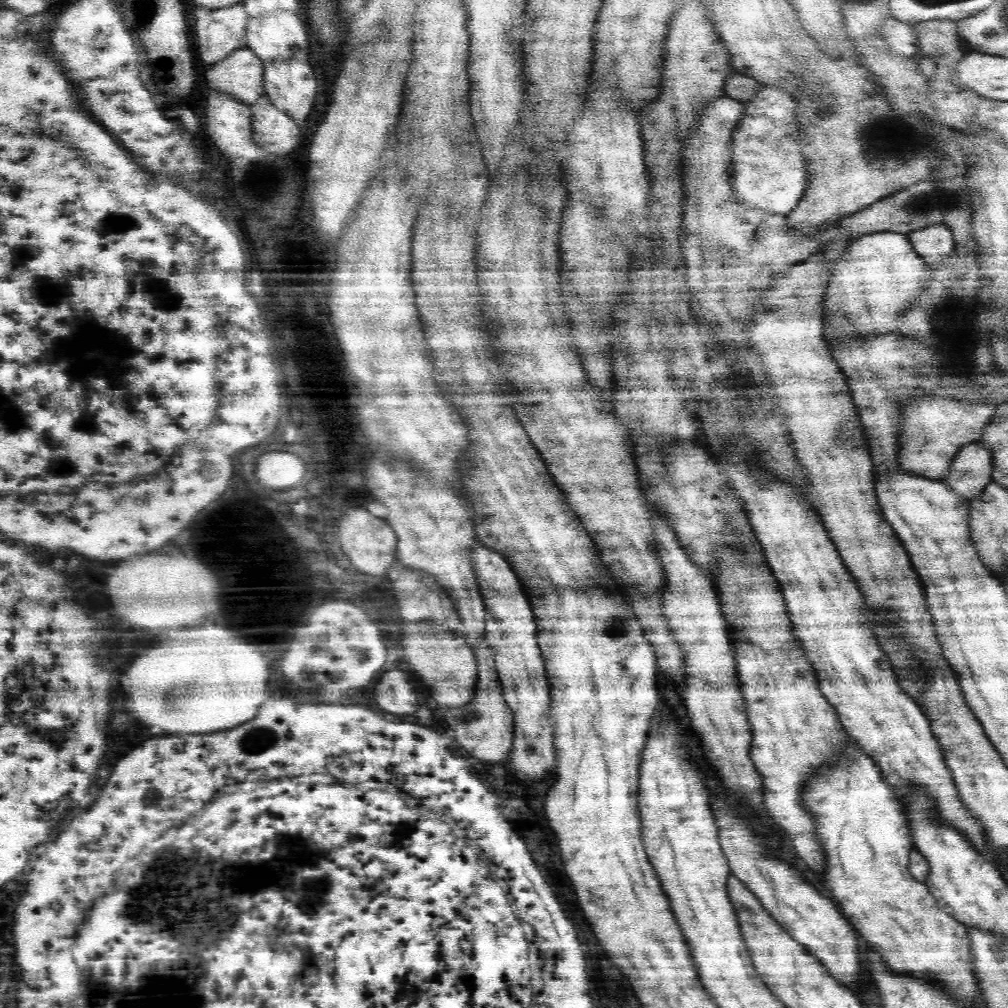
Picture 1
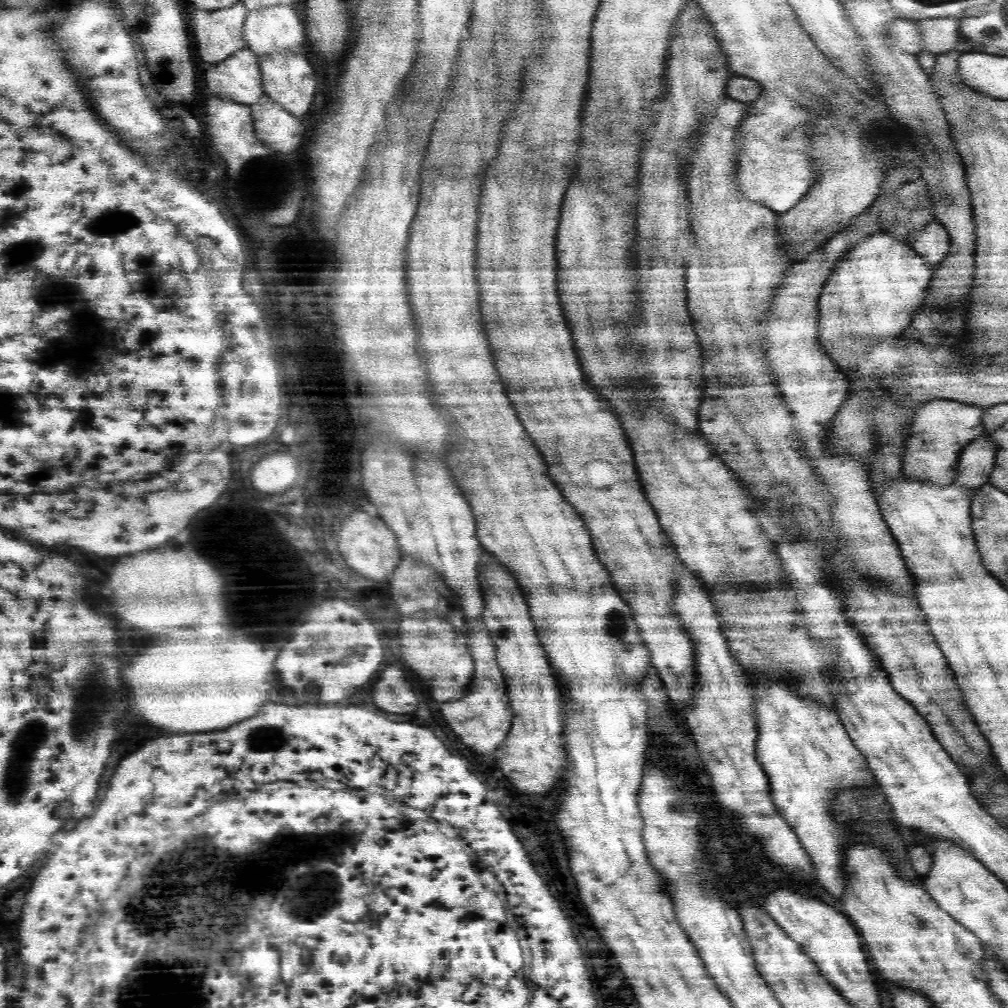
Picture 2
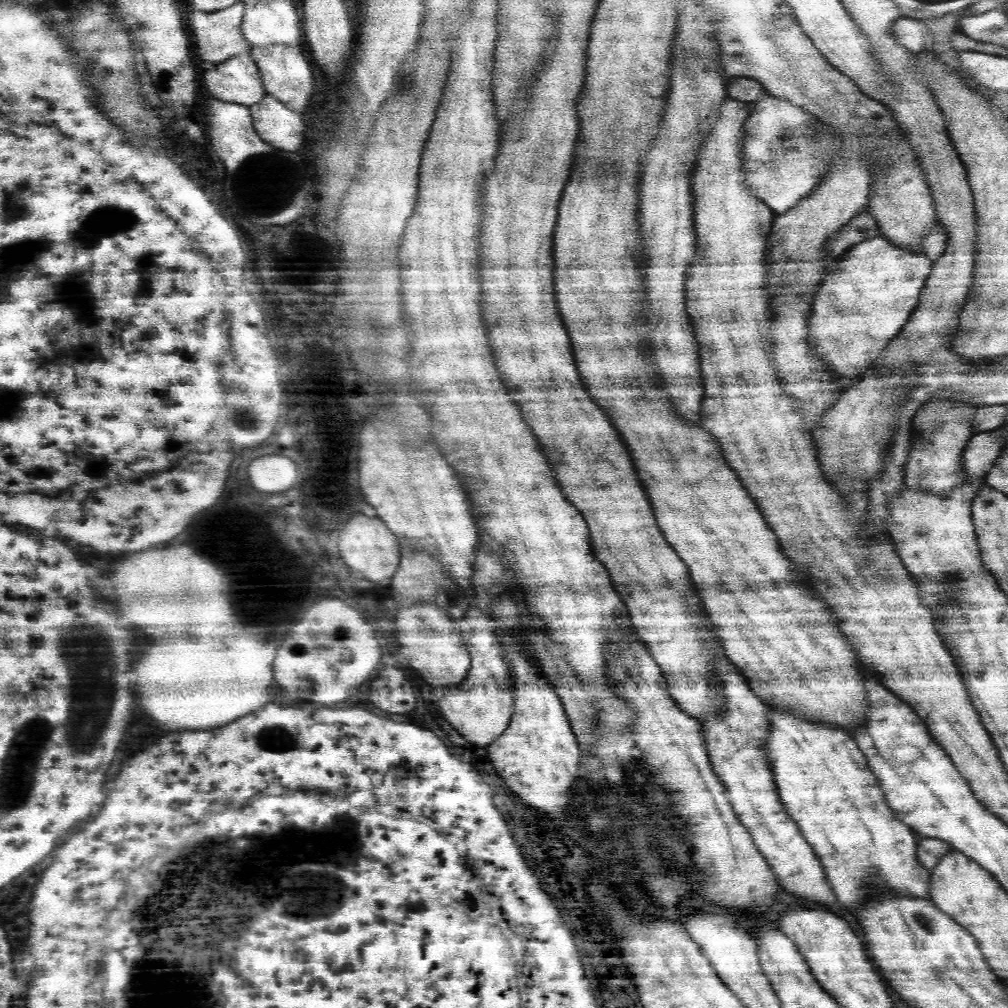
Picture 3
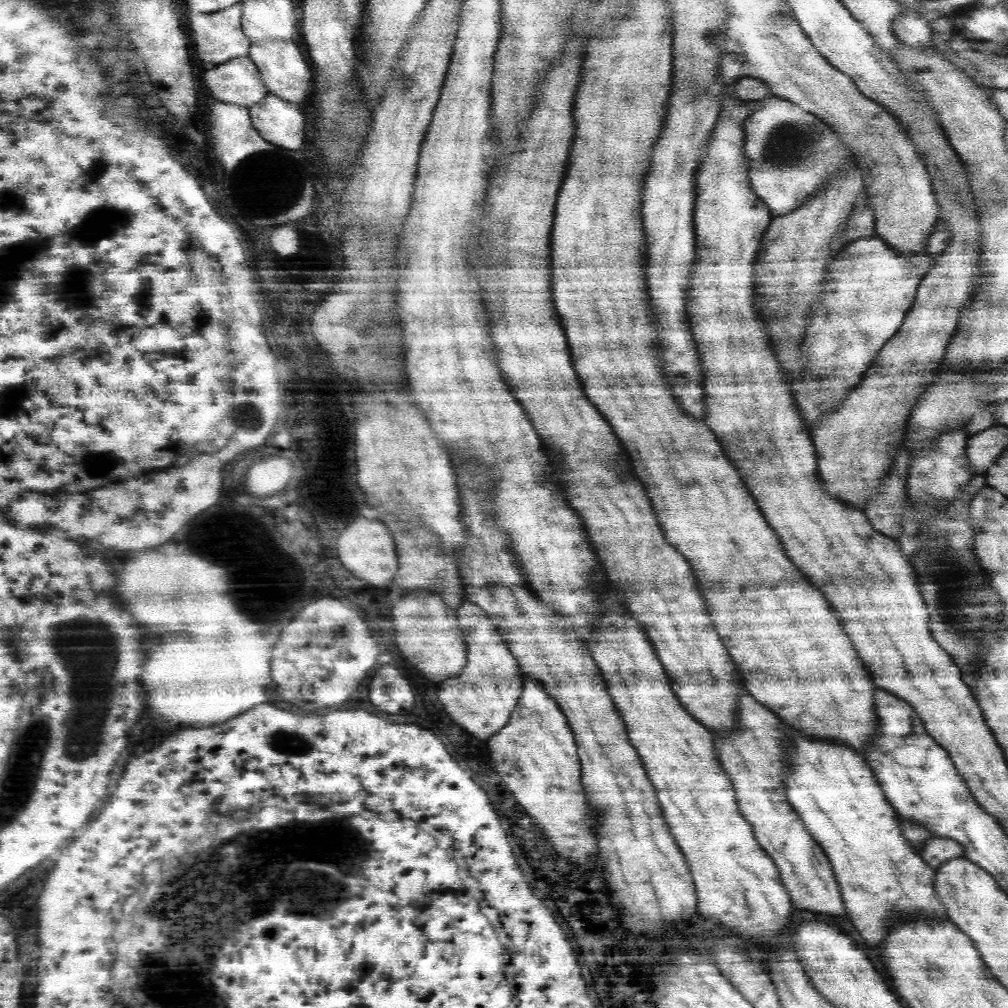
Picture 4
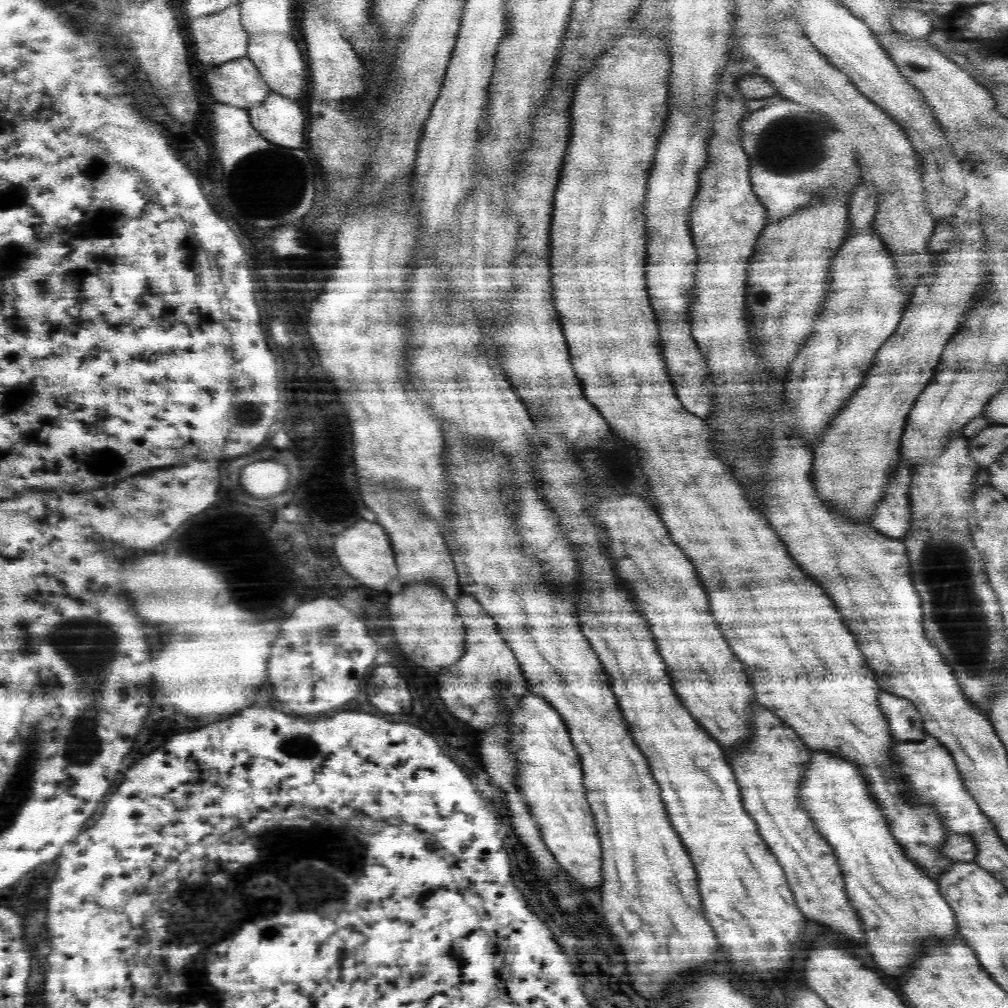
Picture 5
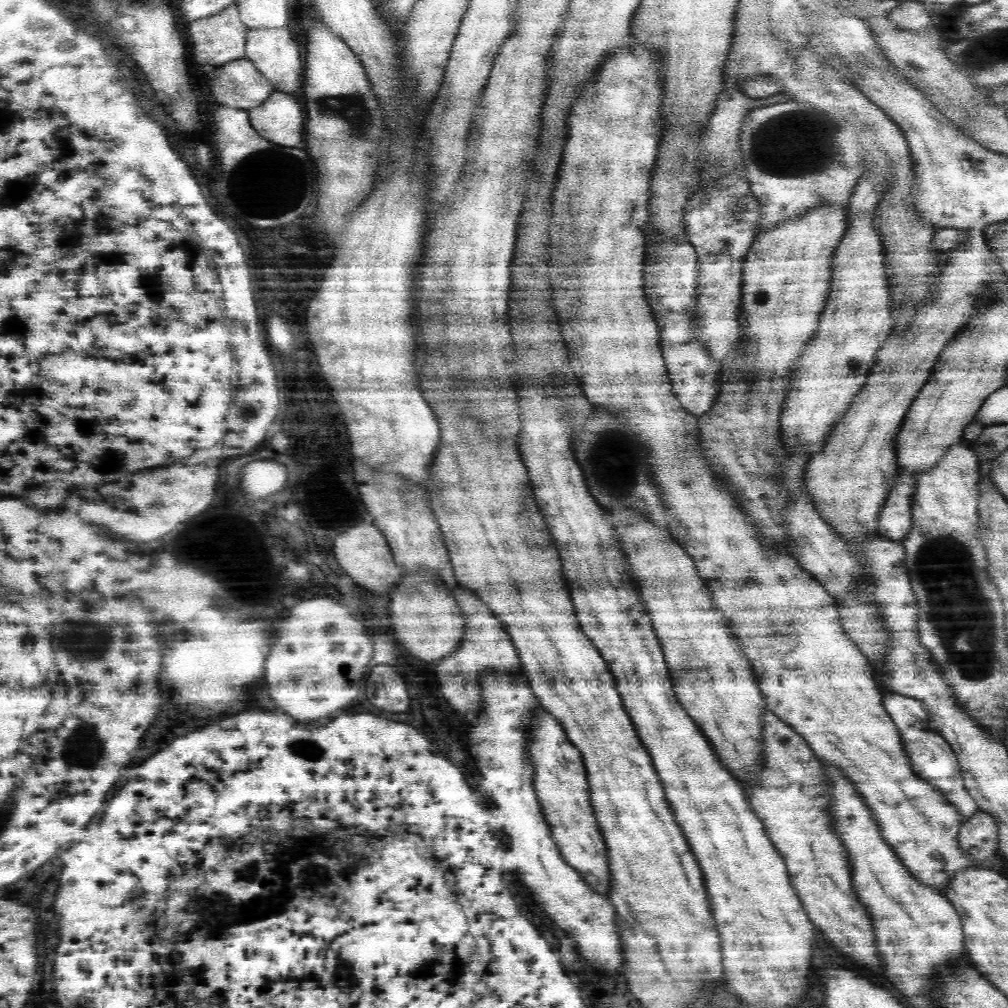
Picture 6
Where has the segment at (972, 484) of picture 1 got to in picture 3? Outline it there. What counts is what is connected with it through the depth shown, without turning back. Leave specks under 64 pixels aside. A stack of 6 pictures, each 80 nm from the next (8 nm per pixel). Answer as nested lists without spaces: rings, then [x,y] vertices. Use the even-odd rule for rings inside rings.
[[[1005,424],[998,428],[978,433],[968,441],[968,446],[963,450],[963,469],[967,480],[983,480],[992,470],[994,463],[1003,448],[1007,446],[1007,432]]]

